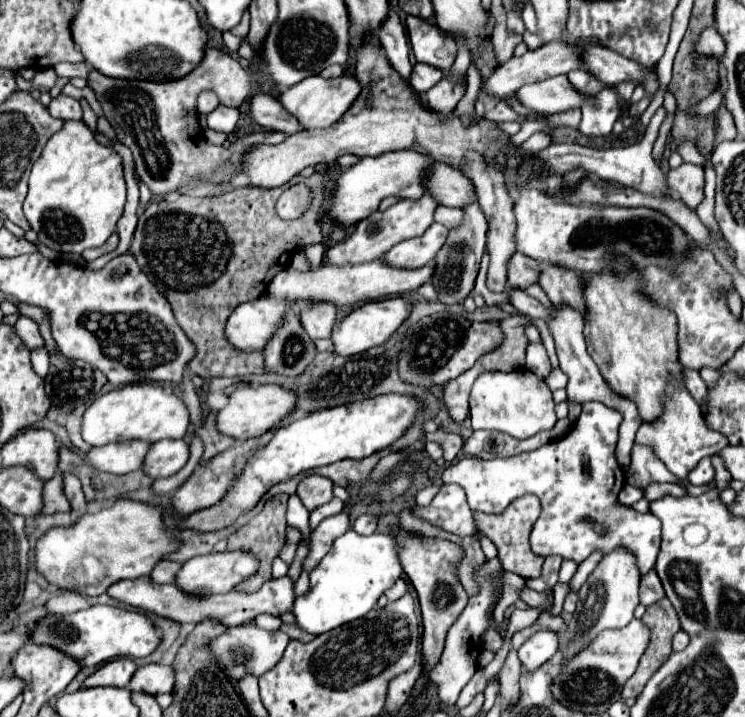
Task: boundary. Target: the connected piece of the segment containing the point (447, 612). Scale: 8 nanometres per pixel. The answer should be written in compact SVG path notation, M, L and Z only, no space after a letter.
M398 533L396 539L400 539L400 543L404 545L400 551L400 561L404 565L404 573L412 581L412 585L418 593L418 599L420 599L422 625L424 625L422 655L424 655L426 671L430 671L440 661L440 655L444 649L444 639L446 639L450 625L458 619L458 615L464 611L464 607L468 603L468 595L456 575L456 567L464 559L464 549L446 539L424 539L424 537L404 535L404 533Z

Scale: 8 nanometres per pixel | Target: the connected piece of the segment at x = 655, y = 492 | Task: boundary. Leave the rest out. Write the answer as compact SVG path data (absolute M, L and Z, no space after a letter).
M652 483L652 485L644 487L644 497L648 501L654 501L654 499L660 499L660 497L666 497L666 495L684 497L686 489L680 487L680 485L676 485L676 483Z

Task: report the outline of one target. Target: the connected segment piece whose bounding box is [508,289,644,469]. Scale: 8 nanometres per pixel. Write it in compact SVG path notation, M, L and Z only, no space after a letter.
M514 289L514 291L508 291L510 295L510 301L512 305L530 315L532 319L542 319L546 321L548 325L548 331L552 333L554 337L554 343L556 343L556 351L558 351L558 361L560 361L560 369L570 377L568 381L568 399L570 401L576 401L576 403L588 403L588 401L600 401L600 403L606 403L608 407L612 409L618 409L622 415L624 415L624 421L620 425L620 433L624 435L624 439L618 439L618 449L616 449L616 459L620 463L620 467L628 469L630 467L630 453L632 453L632 445L634 445L634 433L638 431L638 427L644 423L642 419L638 419L638 407L636 403L632 403L630 399L624 399L622 395L616 395L616 391L612 391L612 387L608 387L606 379L600 375L596 363L592 361L592 357L588 355L586 351L586 341L584 341L584 335L582 335L582 327L584 327L584 321L582 321L582 313L576 313L572 307L568 307L566 303L562 303L560 307L546 307L542 305L538 299L526 295L524 291L520 289Z

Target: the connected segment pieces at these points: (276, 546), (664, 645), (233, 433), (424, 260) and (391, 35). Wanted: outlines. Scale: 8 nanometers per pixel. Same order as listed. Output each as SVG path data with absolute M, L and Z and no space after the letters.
M278 493L274 497L270 497L266 503L264 503L264 509L252 517L242 529L238 529L236 533L230 535L228 539L228 547L236 549L236 551L248 551L252 555L256 555L256 559L260 561L260 567L258 571L248 577L244 583L238 583L236 591L244 591L244 593L252 593L252 591L258 591L266 581L272 579L272 561L278 557L282 545L286 543L286 501L288 501L288 495L286 493Z
M666 597L662 601L650 605L646 609L642 621L650 629L650 643L640 659L636 673L626 681L622 699L638 697L642 693L646 681L660 669L660 665L672 653L672 637L676 631L680 631L678 615L676 615L670 599L666 599Z
M260 385L258 389L254 387L238 387L228 395L228 403L226 407L222 407L216 415L216 427L222 435L234 437L234 439L250 439L250 437L260 437L262 433L266 433L268 429L278 429L278 421L282 421L294 407L296 403L296 395L290 389L278 387L278 385Z
M432 223L424 235L406 239L406 241L394 245L384 255L384 263L390 267L396 267L396 269L420 269L434 259L436 251L446 241L446 235L448 235L448 229L444 225Z
M392 9L380 29L380 43L382 43L382 49L386 51L386 59L390 61L390 65L396 69L396 73L400 73L402 79L408 81L412 71L412 63L408 59L410 47L408 47L406 31L400 23L400 17Z

